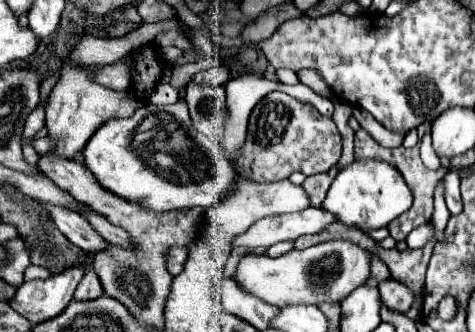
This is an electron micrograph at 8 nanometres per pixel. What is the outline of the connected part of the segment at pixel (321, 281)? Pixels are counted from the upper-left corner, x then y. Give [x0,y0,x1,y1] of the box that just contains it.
[233,241,371,307]

